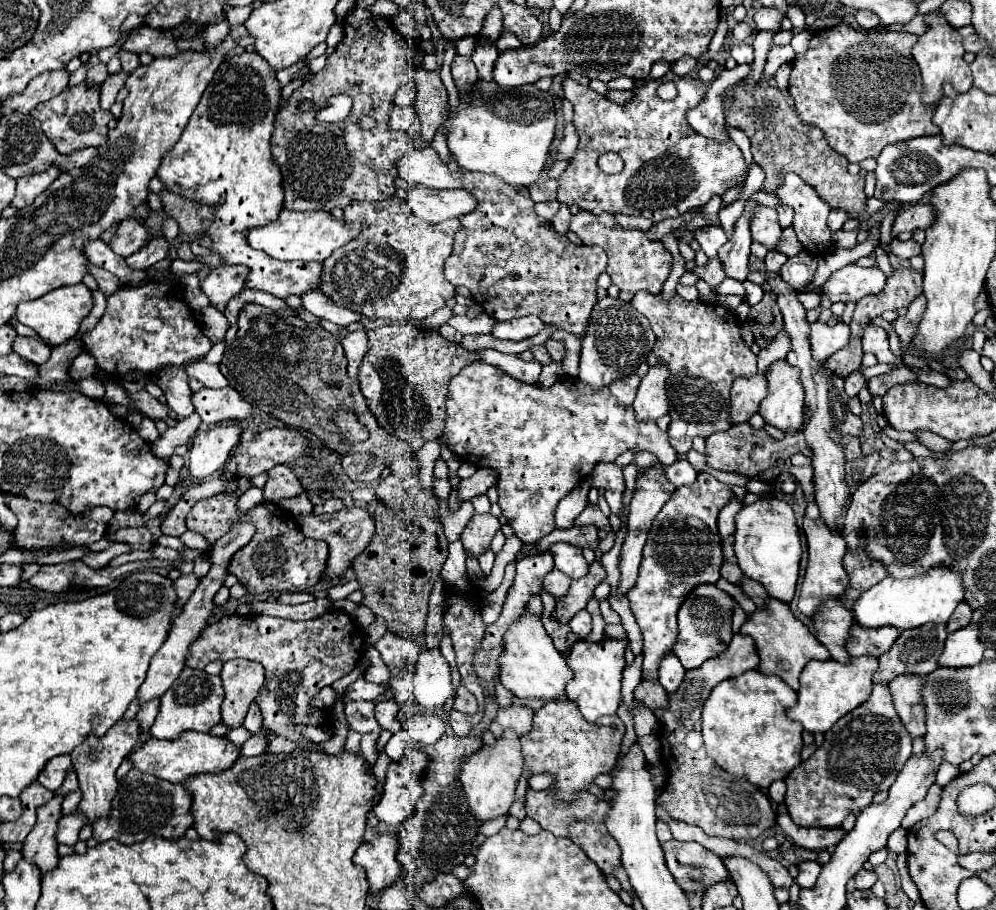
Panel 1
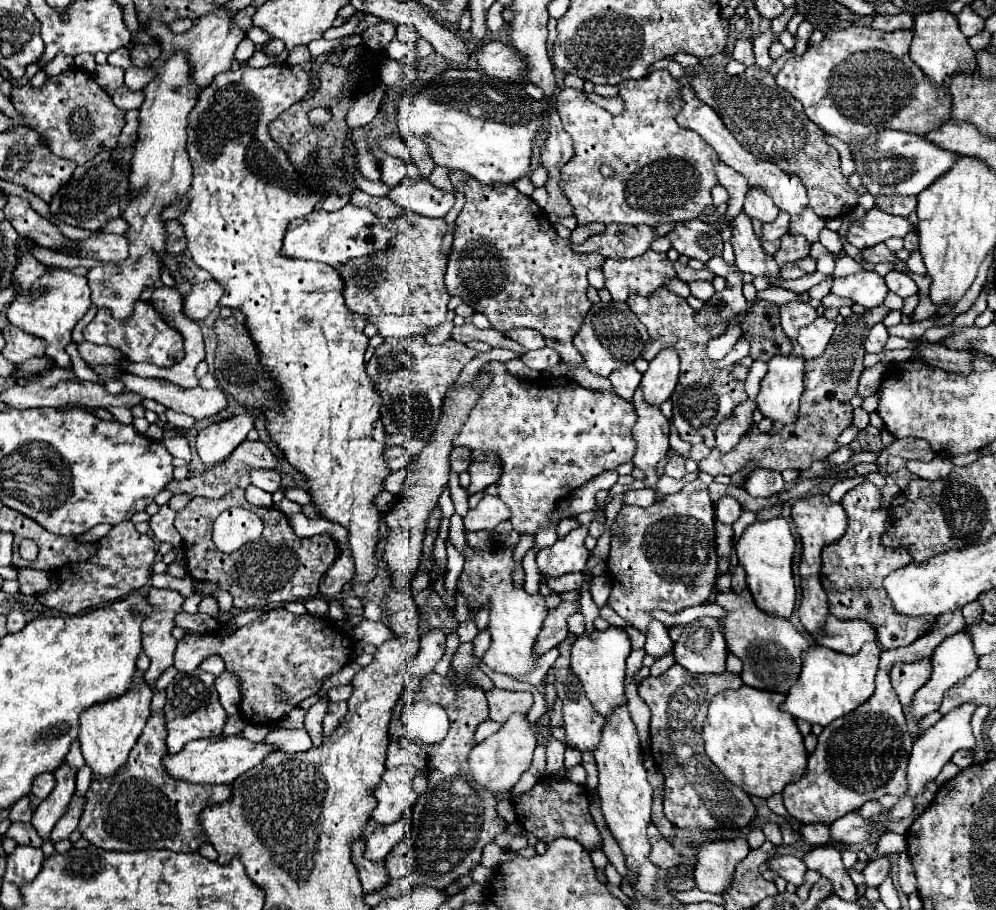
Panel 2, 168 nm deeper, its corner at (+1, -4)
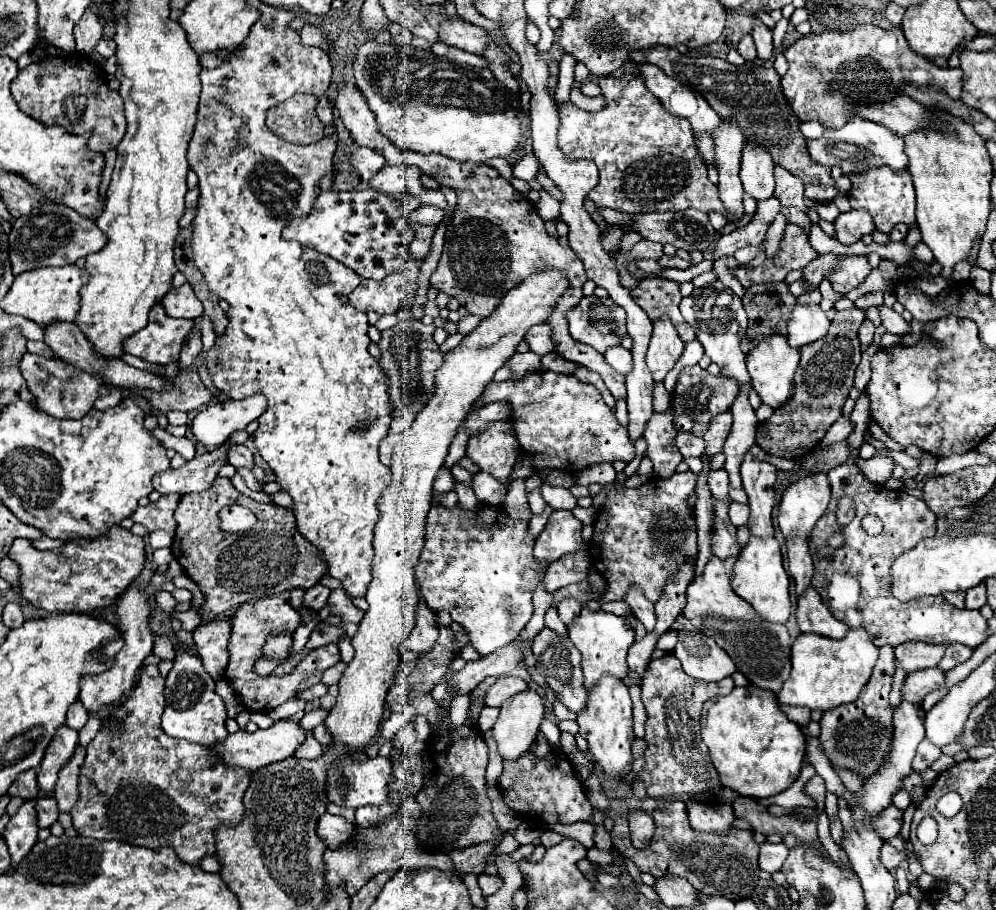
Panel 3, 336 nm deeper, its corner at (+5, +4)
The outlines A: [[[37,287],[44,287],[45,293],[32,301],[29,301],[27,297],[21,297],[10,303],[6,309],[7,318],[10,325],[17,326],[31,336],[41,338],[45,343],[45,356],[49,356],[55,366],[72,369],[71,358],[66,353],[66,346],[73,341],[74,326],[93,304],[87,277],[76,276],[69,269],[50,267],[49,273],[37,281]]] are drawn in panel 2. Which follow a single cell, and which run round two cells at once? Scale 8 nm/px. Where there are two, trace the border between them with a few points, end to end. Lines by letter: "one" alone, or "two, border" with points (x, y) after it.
A: one

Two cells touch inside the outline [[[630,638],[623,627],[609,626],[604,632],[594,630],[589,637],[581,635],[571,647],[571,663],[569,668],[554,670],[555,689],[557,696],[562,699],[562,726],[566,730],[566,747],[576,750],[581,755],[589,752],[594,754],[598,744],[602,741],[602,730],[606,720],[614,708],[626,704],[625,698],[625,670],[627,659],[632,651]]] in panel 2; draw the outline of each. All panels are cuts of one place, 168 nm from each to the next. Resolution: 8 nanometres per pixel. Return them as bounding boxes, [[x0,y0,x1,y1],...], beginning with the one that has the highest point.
[[570,626,632,718],[555,669,607,755]]

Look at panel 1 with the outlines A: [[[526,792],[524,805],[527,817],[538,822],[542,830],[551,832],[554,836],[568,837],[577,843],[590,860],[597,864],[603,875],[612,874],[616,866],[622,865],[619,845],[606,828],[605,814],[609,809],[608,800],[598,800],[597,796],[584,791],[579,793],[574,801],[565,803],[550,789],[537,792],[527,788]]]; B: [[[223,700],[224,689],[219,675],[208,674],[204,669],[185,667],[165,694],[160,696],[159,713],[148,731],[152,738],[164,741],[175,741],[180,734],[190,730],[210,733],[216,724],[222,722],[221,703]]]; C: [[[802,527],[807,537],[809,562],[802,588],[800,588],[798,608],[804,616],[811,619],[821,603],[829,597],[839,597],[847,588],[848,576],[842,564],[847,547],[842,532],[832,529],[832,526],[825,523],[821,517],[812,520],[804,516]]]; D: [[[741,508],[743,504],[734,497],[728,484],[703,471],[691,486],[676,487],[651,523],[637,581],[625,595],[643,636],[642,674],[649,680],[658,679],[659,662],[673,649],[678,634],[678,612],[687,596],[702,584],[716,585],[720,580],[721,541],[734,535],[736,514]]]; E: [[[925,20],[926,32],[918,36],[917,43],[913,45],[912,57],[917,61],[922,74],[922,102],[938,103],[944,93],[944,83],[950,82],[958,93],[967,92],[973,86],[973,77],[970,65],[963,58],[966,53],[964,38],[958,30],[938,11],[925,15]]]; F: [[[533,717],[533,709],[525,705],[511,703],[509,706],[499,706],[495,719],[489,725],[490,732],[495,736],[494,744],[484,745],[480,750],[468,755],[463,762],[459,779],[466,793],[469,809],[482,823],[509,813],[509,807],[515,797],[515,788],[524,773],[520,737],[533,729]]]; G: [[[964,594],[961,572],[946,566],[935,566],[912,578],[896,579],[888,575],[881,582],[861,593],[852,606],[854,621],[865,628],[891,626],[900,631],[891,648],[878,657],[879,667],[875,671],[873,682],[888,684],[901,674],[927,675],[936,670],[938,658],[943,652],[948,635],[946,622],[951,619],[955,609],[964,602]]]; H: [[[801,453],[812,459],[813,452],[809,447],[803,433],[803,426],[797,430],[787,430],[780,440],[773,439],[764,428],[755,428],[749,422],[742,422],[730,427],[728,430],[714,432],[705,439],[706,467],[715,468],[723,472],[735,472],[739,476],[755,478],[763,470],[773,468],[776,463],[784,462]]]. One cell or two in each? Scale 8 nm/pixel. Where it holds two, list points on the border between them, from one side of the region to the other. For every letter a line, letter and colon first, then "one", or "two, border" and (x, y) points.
A: one
B: one
C: one
D: two, border (733, 497), (726, 502), (717, 515), (717, 530), (722, 538)
E: one
F: two, border (520, 736), (512, 729), (507, 729), (495, 739)
G: two, border (945, 623), (928, 622), (900, 632)
H: one

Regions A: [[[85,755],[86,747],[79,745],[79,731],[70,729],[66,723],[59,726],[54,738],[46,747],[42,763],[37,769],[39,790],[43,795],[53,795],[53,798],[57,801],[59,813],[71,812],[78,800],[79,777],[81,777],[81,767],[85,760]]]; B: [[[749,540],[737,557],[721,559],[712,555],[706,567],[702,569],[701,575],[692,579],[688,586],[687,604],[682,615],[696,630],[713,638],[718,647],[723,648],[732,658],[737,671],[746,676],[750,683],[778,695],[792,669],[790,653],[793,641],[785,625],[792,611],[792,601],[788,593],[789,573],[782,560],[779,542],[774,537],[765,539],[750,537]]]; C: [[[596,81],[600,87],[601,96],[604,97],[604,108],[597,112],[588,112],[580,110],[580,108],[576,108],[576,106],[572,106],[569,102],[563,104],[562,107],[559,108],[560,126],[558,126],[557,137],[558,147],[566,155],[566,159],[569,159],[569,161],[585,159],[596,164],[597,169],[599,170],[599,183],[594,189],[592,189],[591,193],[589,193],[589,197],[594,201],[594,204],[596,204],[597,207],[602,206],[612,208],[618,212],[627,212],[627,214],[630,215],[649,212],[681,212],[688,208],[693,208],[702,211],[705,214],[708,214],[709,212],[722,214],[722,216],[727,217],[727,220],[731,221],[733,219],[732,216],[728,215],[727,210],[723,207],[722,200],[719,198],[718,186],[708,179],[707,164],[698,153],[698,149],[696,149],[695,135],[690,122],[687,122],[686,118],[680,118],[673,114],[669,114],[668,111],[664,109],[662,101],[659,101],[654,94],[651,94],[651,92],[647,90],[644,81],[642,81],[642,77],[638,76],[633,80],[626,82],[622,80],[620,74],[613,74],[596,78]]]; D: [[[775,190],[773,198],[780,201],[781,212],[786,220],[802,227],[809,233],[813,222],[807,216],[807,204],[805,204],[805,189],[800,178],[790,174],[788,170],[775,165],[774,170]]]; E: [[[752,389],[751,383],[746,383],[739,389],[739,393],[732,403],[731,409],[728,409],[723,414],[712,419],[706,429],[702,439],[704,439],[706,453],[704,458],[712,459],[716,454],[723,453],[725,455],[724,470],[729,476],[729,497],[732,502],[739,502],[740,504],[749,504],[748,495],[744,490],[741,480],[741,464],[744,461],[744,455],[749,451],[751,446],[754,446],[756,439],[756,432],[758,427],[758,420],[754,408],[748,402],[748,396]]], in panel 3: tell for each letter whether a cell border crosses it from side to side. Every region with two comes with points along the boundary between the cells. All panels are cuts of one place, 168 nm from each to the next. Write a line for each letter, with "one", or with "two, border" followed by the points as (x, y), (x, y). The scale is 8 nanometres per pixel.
A: two, border (79, 745), (73, 751), (72, 757), (57, 774), (52, 793)
B: two, border (737, 557), (730, 574), (732, 589), (761, 617), (772, 622), (784, 624)
C: one
D: two, border (781, 207), (794, 205), (806, 213)
E: two, border (731, 409), (730, 430), (722, 447), (723, 452)

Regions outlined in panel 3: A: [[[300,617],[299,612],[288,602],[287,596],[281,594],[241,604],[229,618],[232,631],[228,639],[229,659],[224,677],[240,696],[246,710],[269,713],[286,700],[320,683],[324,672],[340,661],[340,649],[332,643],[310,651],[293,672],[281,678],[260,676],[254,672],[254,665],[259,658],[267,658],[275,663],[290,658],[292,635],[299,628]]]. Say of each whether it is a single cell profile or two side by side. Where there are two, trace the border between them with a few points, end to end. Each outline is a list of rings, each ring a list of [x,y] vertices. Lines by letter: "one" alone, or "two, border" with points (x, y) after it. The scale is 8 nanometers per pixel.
A: two, border (292, 633), (288, 630), (272, 632), (265, 639), (265, 643), (261, 647), (261, 657)

